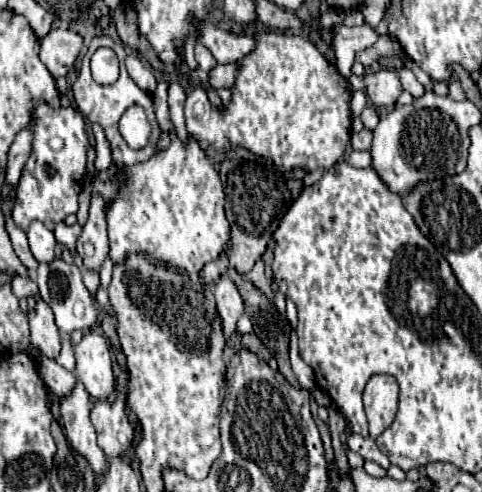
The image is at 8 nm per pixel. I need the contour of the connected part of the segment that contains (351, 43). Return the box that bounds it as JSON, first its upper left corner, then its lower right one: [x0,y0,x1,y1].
[331,25,377,77]

